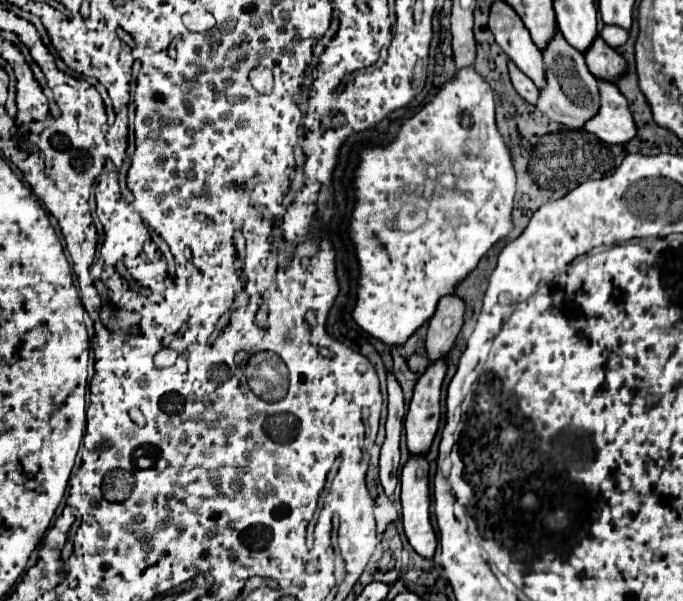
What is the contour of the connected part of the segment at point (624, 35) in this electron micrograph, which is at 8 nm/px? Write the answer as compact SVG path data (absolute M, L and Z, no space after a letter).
M603 27L603 31L601 31L601 39L609 45L609 47L621 47L621 45L625 45L627 43L627 39L629 39L629 33L627 31L623 31L621 27Z

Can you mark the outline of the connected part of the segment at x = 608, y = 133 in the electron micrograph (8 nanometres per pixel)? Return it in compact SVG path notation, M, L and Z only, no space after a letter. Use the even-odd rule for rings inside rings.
M599 81L599 91L601 109L593 119L589 119L585 129L609 145L623 145L631 141L637 135L637 129L633 113L629 109L629 101L613 83Z

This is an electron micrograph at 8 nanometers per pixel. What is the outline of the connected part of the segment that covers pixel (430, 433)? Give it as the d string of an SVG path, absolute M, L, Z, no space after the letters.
M445 359L429 365L425 375L415 385L413 399L405 417L407 449L411 455L427 455L437 435L441 421L441 385L447 373Z

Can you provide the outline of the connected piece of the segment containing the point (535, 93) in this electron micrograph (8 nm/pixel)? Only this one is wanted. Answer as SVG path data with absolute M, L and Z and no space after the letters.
M509 61L509 75L511 75L511 81L513 81L513 87L515 91L531 105L537 105L537 99L539 99L539 89L535 87L535 83L531 83L523 71L519 71L511 61Z

